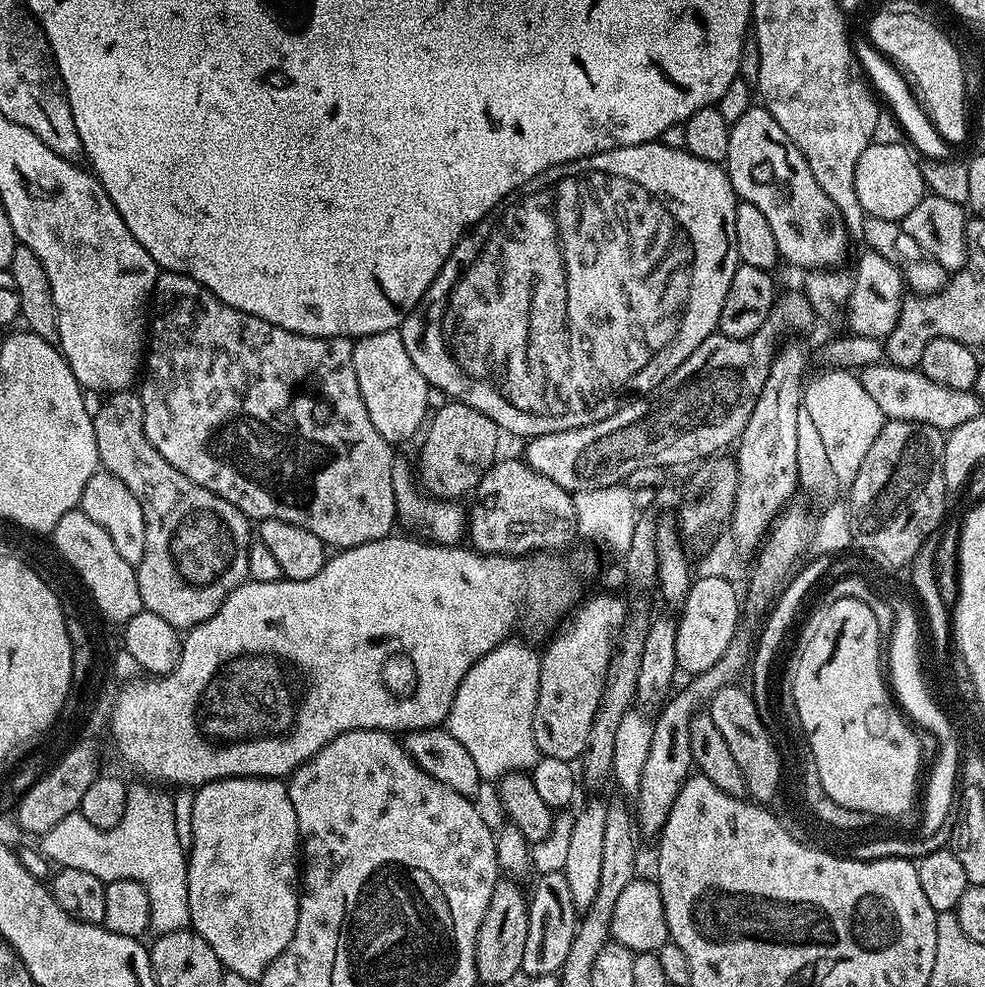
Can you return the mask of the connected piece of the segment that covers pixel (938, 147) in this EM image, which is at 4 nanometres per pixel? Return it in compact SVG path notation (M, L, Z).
M855 37L853 39L853 57L857 65L862 66L866 72L865 77L871 87L888 102L889 111L895 114L896 120L903 127L905 137L909 140L911 147L927 159L947 159L952 152L951 145L938 134L937 128L933 126L928 118L928 113L924 111L915 91L911 88L909 81L903 73L896 68L887 57L884 57L879 50L871 44L867 37Z

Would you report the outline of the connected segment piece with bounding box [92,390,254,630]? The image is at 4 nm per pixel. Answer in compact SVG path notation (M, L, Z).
M135 391L111 393L101 403L98 414L92 418L92 425L100 468L126 482L130 494L138 498L146 518L146 550L142 554L142 562L135 565L138 594L142 594L144 603L143 611L158 614L158 618L170 622L170 626L178 630L195 628L197 624L209 620L228 595L249 579L248 549L254 543L253 525L242 514L242 510L238 510L238 506L198 486L198 482L190 482L186 474L174 470L174 466L170 466L170 462L166 462L166 458L162 458L162 454L150 446L150 438L146 438L144 429L142 402Z

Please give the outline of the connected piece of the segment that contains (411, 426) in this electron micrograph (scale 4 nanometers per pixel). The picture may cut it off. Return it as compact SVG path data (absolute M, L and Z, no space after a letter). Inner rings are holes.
M399 331L359 337L353 343L352 357L354 374L358 374L358 390L362 390L362 402L366 402L366 414L370 414L374 430L378 430L378 434L393 446L410 439L421 427L420 432L430 412L430 385L422 374L418 374L418 366L414 366L410 354L406 354L406 342L402 342Z

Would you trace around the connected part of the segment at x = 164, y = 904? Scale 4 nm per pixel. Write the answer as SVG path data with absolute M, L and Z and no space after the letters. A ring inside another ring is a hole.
M139 782L140 784L132 784L128 790L126 798L126 814L122 814L122 822L118 822L118 826L114 826L110 830L98 830L98 826L90 826L90 822L86 822L86 818L82 818L79 810L66 814L66 818L62 818L62 822L58 822L58 826L54 826L43 836L39 837L38 848L40 852L48 858L53 865L60 868L73 868L74 870L86 870L90 874L94 874L94 878L102 881L110 880L133 880L142 885L146 890L146 894L150 898L150 928L153 933L163 934L165 932L183 932L190 924L190 902L188 901L188 857L186 855L186 844L180 841L180 832L176 829L176 808L172 805L172 800L164 792L159 792L159 787L153 786L148 782Z

